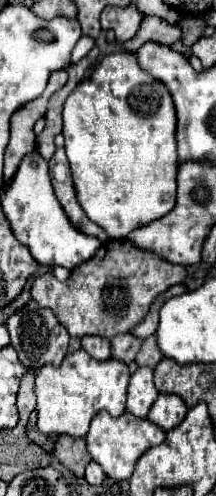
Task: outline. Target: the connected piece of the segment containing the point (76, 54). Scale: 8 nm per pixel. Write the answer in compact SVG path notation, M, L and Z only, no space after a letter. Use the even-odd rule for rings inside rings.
M82 35L80 41L76 43L74 51L72 51L72 63L78 63L78 61L80 61L92 47L94 47L94 39L88 37L88 35Z

